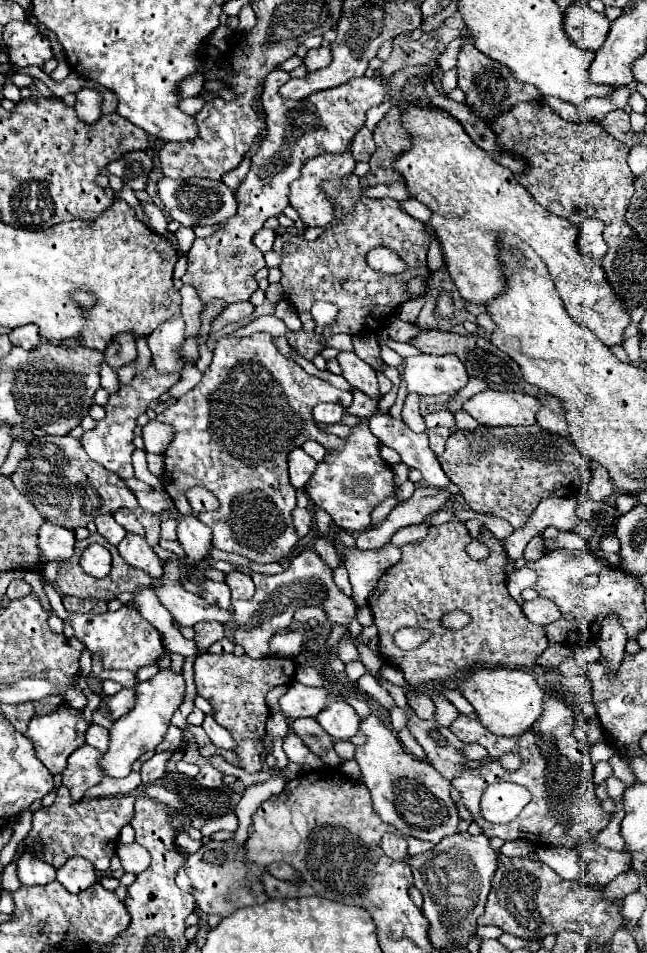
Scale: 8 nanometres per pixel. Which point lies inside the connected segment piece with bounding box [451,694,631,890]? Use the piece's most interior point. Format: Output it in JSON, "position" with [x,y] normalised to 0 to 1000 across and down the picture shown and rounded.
{"position":[859,805]}

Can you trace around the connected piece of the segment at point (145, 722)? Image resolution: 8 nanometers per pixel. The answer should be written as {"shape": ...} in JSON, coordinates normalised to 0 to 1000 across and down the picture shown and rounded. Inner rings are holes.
{"shape":[[[249,703],[243,709],[212,720],[212,739],[206,741],[199,749],[178,756],[175,764],[168,766],[172,768],[168,789],[156,793],[156,802],[162,802],[162,814],[172,814],[172,816],[196,814],[202,810],[202,802],[218,791],[224,791],[227,787],[240,787],[243,781],[249,781],[249,776],[258,770],[261,756],[283,735],[283,728],[286,728],[283,709],[267,707],[261,703]]]}

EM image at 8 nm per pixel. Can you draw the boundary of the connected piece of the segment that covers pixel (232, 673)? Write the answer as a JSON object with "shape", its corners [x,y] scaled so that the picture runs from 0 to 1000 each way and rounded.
{"shape":[[[311,686],[301,693],[301,718],[304,728],[323,735],[323,739],[332,743],[332,756],[348,762],[354,768],[360,768],[363,779],[369,785],[363,787],[369,791],[369,802],[382,810],[400,810],[400,789],[394,787],[394,779],[410,774],[410,758],[416,753],[416,743],[410,739],[410,728],[434,718],[450,718],[456,709],[459,697],[453,690],[385,690],[382,686],[363,688],[363,686]]]}

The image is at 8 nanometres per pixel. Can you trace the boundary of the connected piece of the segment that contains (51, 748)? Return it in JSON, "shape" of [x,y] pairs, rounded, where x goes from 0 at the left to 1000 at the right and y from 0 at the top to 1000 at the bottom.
{"shape":[[[94,739],[73,749],[51,751],[51,756],[45,760],[45,766],[42,766],[42,772],[51,776],[57,793],[76,806],[76,810],[91,812],[91,810],[100,808],[107,791],[131,781],[131,768],[134,768],[138,762],[141,762],[141,758],[131,756],[128,745],[116,745],[104,739]]]}

